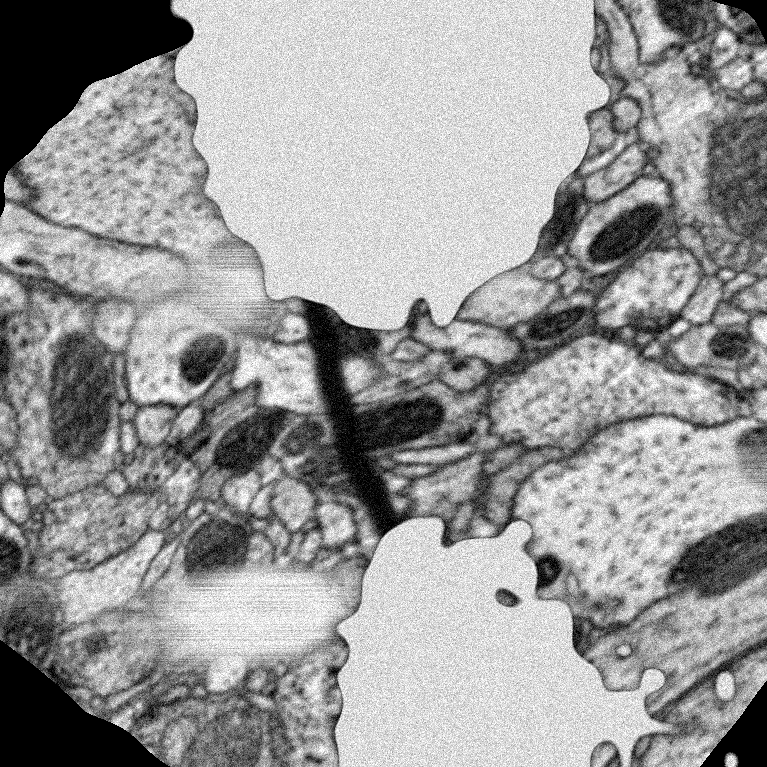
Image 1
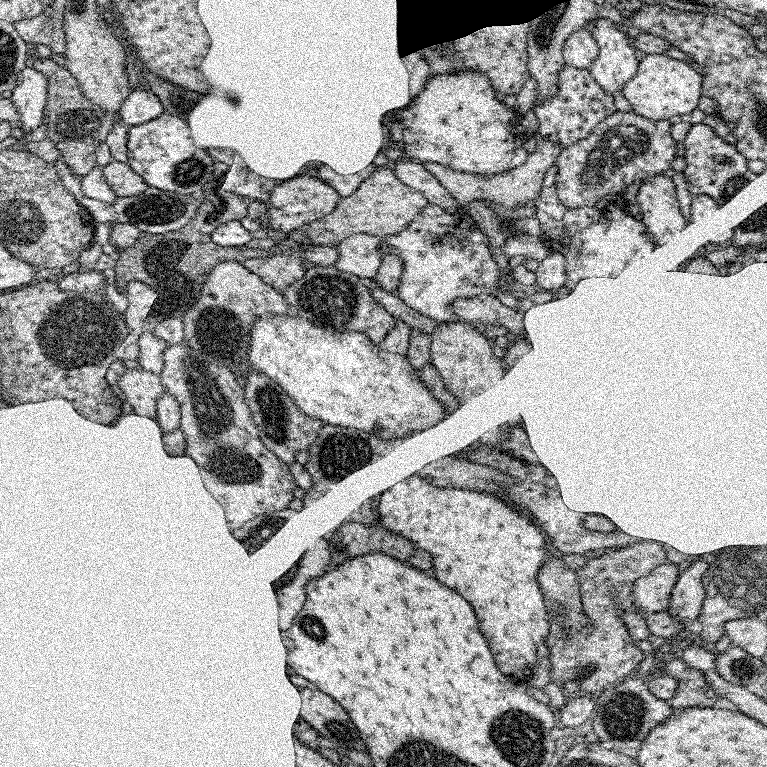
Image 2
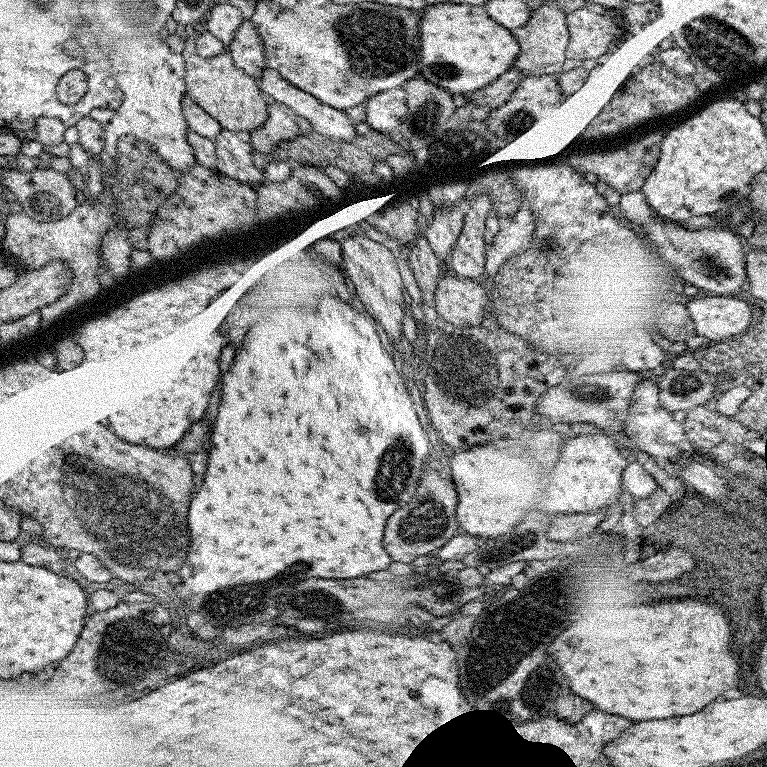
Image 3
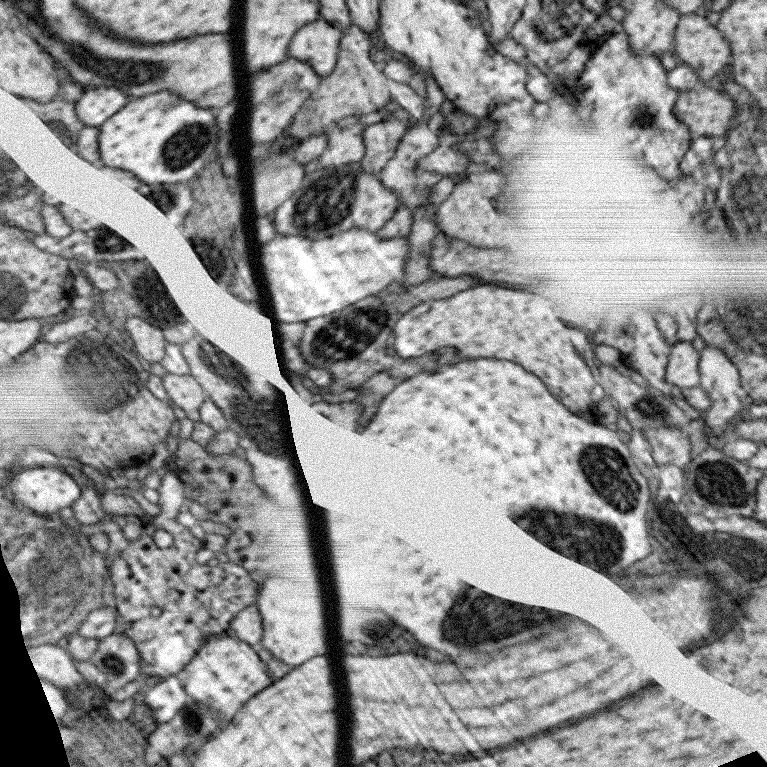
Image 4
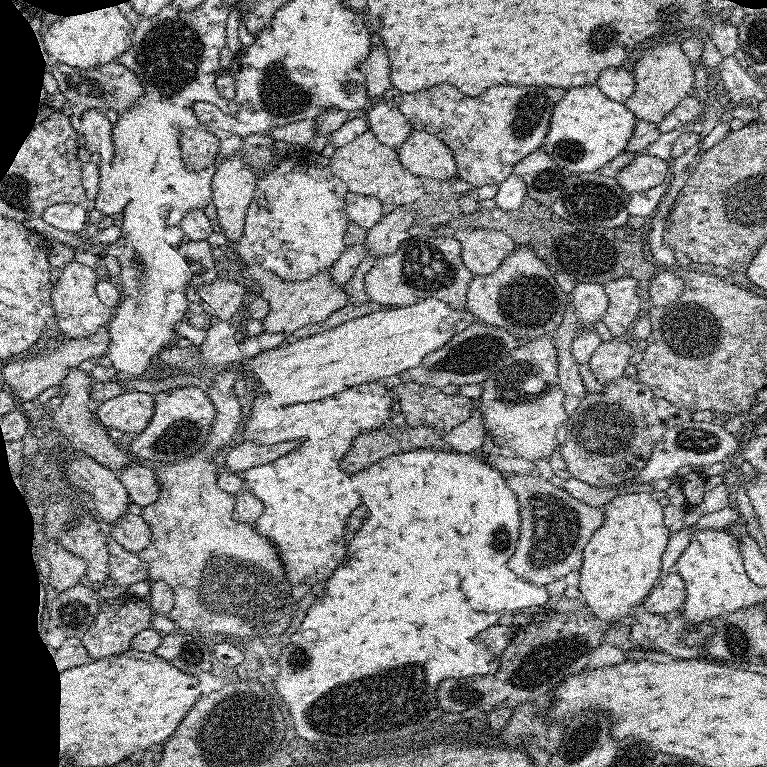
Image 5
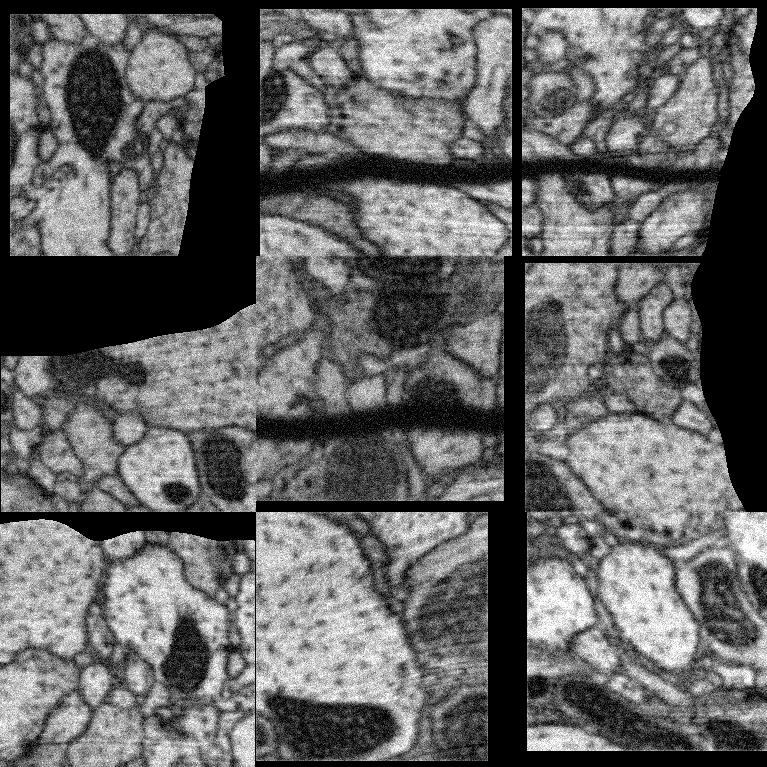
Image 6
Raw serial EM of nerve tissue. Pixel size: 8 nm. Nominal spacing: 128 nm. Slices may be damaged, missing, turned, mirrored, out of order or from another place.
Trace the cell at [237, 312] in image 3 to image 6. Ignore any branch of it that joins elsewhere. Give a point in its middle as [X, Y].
[322, 211]

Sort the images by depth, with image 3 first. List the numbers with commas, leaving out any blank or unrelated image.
3, 6, 5, 2, 4, 1

